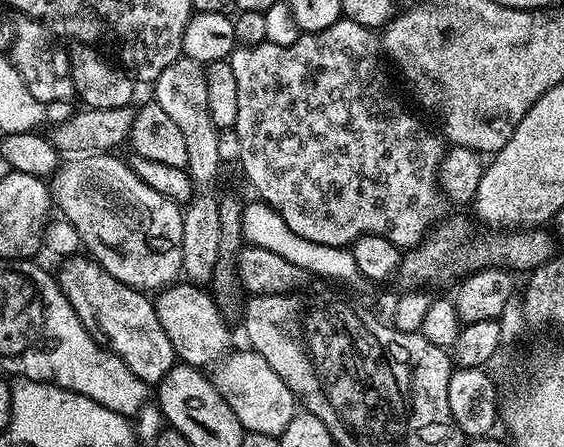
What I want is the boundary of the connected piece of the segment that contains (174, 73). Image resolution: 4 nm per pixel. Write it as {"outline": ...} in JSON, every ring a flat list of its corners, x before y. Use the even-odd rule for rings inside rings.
{"outline":[[181,55,177,61,170,63,162,75,154,82,156,97,154,103,170,115,171,121,182,131,186,142,187,170,192,175,193,182,212,181,216,172,222,169,218,157,219,132,210,119,208,100,206,99,205,66,199,61]]}

